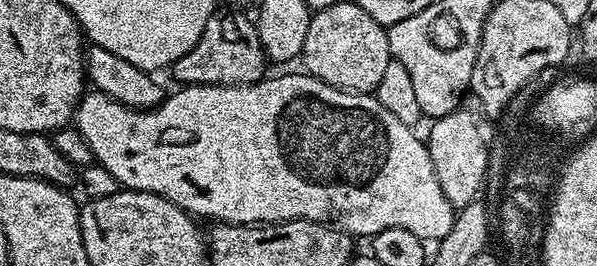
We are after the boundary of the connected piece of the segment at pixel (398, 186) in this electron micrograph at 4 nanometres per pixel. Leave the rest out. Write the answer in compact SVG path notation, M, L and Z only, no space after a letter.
M300 74L300 76L271 76L268 75L262 80L258 80L256 84L188 84L180 87L180 92L175 92L166 97L158 108L130 108L121 102L117 102L112 96L106 96L103 92L94 90L88 91L80 100L78 108L75 110L73 117L74 127L78 128L79 133L85 138L85 142L89 142L89 148L93 150L95 155L95 163L105 166L105 170L109 170L109 174L113 174L113 178L117 178L117 182L127 190L132 192L152 192L161 198L165 198L169 202L173 202L177 207L183 209L184 212L192 217L208 216L211 222L222 222L224 224L280 224L286 220L312 220L318 224L330 224L336 228L343 229L344 232L352 237L370 238L376 236L381 230L389 230L390 228L400 228L401 230L410 230L413 234L417 234L417 238L421 238L425 242L438 242L445 238L445 234L449 234L449 230L453 230L453 222L455 221L456 209L449 202L449 198L445 198L445 190L441 190L441 182L437 182L437 174L433 170L433 162L429 158L429 150L426 143L422 139L419 140L414 136L412 125L403 124L397 118L393 118L393 114L389 114L389 110L385 110L385 106L381 106L381 102L375 99L374 95L364 94L361 92L343 92L340 88L329 86L325 82L321 82L317 78Z

